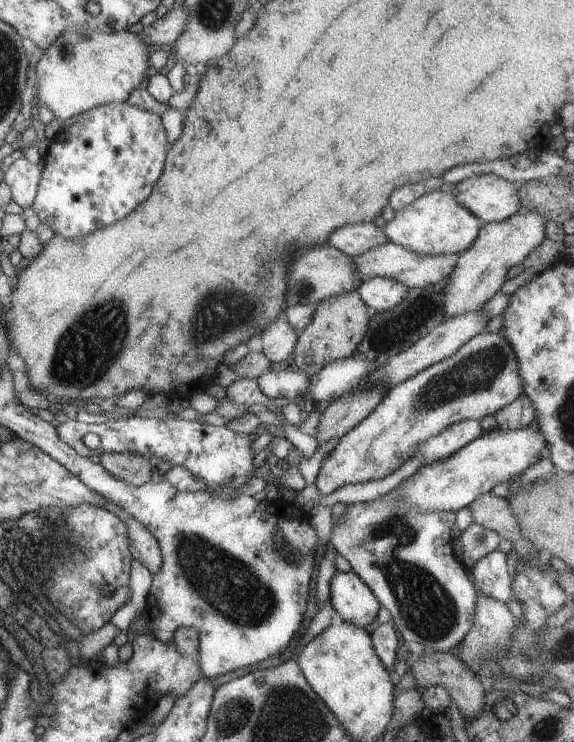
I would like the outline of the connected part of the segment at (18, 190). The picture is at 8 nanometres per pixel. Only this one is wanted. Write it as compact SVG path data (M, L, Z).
M26 157L8 160L3 181L10 186L11 198L23 209L36 200L42 168L28 162Z

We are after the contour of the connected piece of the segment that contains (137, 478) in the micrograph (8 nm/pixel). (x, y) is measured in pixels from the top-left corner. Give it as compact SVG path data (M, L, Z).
M106 452L100 455L100 464L108 474L132 486L152 480L152 465L140 454Z

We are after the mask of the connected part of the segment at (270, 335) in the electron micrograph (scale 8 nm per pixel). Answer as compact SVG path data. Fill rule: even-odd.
M282 314L259 334L263 342L262 354L272 363L282 362L293 354L299 332L286 324L286 317Z

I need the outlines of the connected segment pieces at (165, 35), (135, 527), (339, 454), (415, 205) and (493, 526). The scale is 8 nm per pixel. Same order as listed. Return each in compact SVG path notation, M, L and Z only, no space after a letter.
M178 2L167 14L157 18L150 26L143 28L139 33L140 42L144 42L146 46L172 45L182 34L184 24L187 24L186 8L181 2Z
M106 501L102 504L102 508L116 514L116 516L119 516L120 520L126 524L133 558L146 566L152 574L158 574L161 564L163 563L158 540L146 530L146 526L142 526L142 524L138 522L137 518L130 516L130 514L124 512L124 510L120 510L116 504Z
M484 330L448 358L389 389L382 402L330 450L316 478L318 492L331 494L348 484L382 480L412 458L420 442L462 420L480 421L522 395L518 360L512 346L500 331L494 334Z
M440 189L420 196L394 213L395 217L380 228L382 234L386 234L390 242L422 256L460 254L472 246L483 226L474 214L458 204L452 191L442 192Z
M491 491L476 498L469 507L474 523L497 532L513 545L518 542L520 526L506 498L500 498Z

